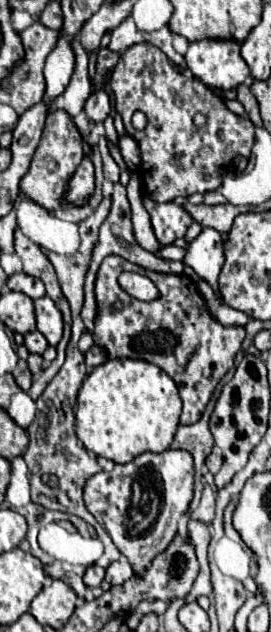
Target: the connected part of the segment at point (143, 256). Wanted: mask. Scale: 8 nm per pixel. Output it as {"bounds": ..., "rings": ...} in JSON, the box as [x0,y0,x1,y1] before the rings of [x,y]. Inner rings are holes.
{"bounds":[81,183,183,323],"rings":[[[113,183],[113,207],[111,207],[111,213],[109,217],[105,219],[105,223],[101,225],[99,229],[99,243],[95,245],[95,251],[93,251],[93,259],[91,259],[91,267],[87,271],[87,279],[85,279],[85,305],[83,305],[83,311],[81,311],[81,317],[85,323],[91,323],[97,315],[97,303],[95,303],[95,293],[93,293],[93,287],[95,287],[95,277],[97,277],[97,271],[103,263],[105,257],[109,255],[119,255],[123,259],[127,259],[129,263],[135,263],[135,265],[141,265],[149,271],[157,271],[157,273],[173,273],[173,275],[181,275],[183,273],[183,263],[181,261],[163,261],[159,257],[155,257],[153,253],[141,249],[133,237],[133,227],[131,227],[131,205],[129,205],[129,199],[127,199],[127,189],[121,185],[121,183]]]}

